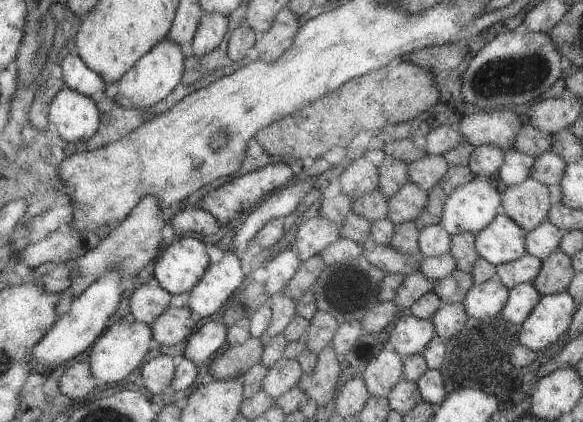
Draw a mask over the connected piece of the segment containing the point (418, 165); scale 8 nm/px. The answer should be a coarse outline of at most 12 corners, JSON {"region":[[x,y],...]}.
{"region":[[425,154],[407,164],[407,182],[428,191],[448,169],[443,155]]}

